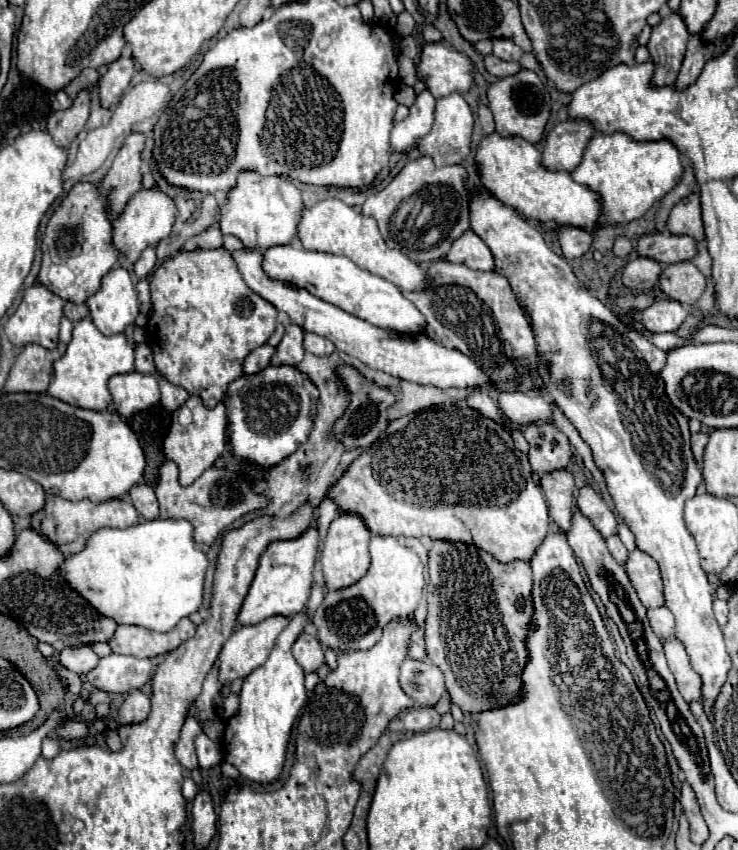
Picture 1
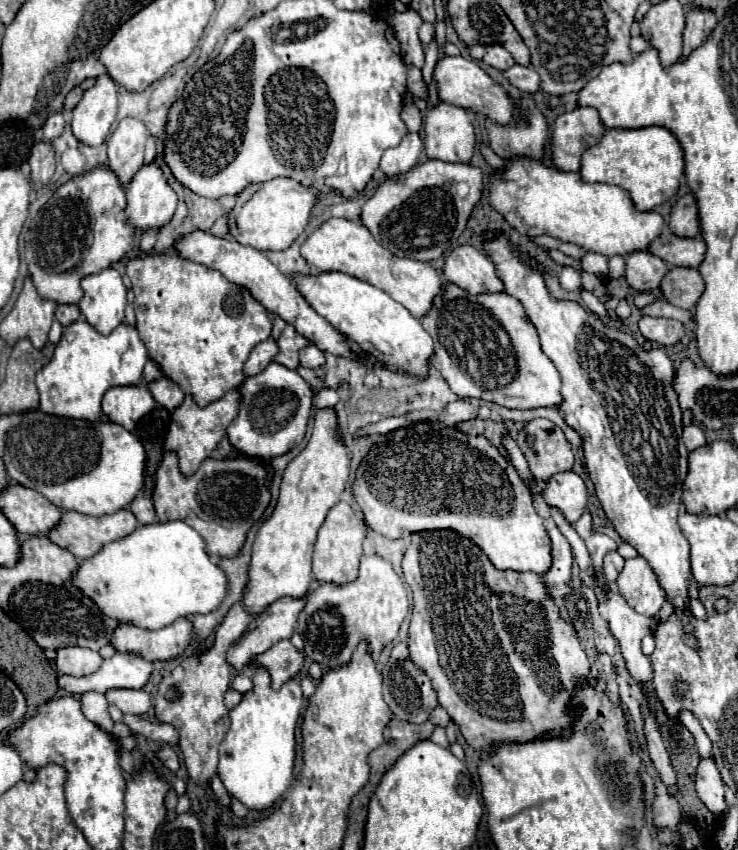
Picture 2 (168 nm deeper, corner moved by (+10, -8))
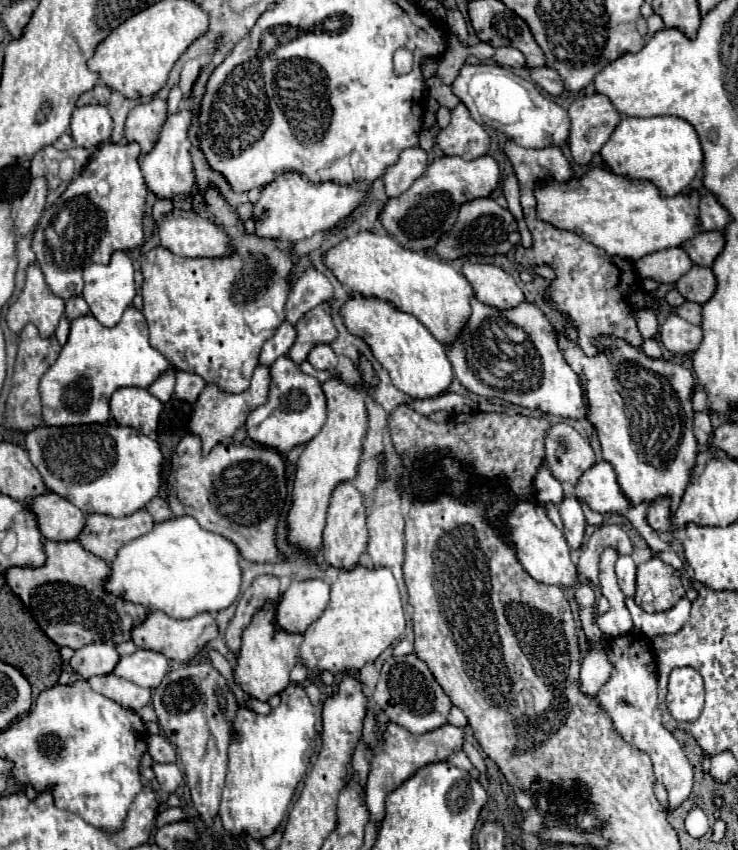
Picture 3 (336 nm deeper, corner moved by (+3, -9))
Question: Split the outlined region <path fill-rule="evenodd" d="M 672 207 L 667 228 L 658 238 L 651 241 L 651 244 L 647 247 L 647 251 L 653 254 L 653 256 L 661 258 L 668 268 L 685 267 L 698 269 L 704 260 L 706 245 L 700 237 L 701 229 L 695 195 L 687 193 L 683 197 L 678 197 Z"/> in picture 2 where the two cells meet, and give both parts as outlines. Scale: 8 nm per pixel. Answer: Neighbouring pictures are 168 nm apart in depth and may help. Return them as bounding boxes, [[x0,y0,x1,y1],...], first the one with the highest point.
[[666,195,700,238],[647,229,706,269]]

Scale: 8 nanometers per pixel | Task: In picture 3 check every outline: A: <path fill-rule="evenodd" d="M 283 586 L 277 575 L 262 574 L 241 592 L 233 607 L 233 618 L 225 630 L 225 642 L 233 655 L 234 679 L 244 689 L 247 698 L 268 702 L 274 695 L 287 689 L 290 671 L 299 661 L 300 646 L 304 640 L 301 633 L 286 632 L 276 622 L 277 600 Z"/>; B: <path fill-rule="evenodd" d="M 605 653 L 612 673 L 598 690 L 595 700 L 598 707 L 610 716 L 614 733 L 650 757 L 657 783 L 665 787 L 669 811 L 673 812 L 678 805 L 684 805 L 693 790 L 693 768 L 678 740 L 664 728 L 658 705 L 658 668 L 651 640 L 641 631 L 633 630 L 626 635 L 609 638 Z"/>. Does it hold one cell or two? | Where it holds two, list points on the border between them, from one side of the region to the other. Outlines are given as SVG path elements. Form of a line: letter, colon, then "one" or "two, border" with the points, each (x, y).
A: two, border (276, 602), (268, 600), (251, 617), (249, 623), (241, 632), (239, 649), (234, 655)
B: one

